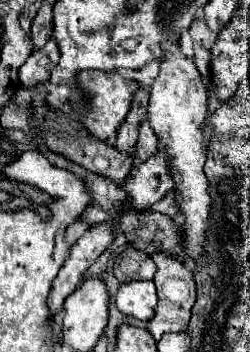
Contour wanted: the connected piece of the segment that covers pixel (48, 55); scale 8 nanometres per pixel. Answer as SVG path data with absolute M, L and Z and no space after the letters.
M51 37L41 49L35 49L27 63L19 71L19 81L23 87L31 89L37 87L39 83L49 83L49 75L59 63L57 59L59 49L55 49L55 39Z

